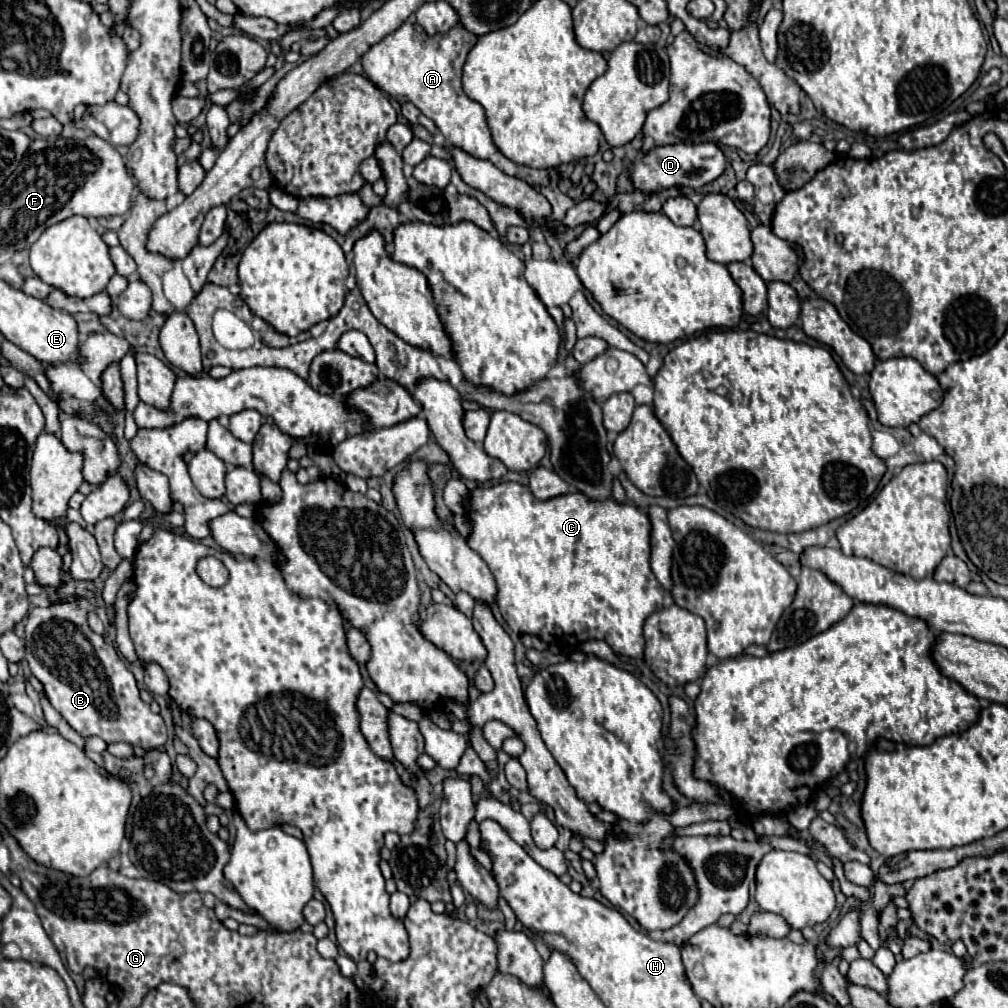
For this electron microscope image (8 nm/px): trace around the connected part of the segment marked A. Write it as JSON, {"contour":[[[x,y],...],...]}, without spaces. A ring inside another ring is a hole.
{"contour":[[[405,21],[399,29],[383,37],[377,45],[373,45],[363,57],[363,69],[367,77],[385,93],[389,93],[399,103],[413,103],[423,115],[427,115],[437,129],[443,133],[449,145],[455,145],[477,159],[489,159],[495,167],[511,177],[525,179],[529,185],[549,185],[549,171],[545,169],[527,169],[525,165],[517,165],[507,159],[493,143],[491,129],[485,119],[485,109],[469,99],[461,89],[461,69],[469,55],[471,47],[477,43],[477,37],[469,33],[461,23],[457,23],[444,35],[431,37],[419,25]]]}

